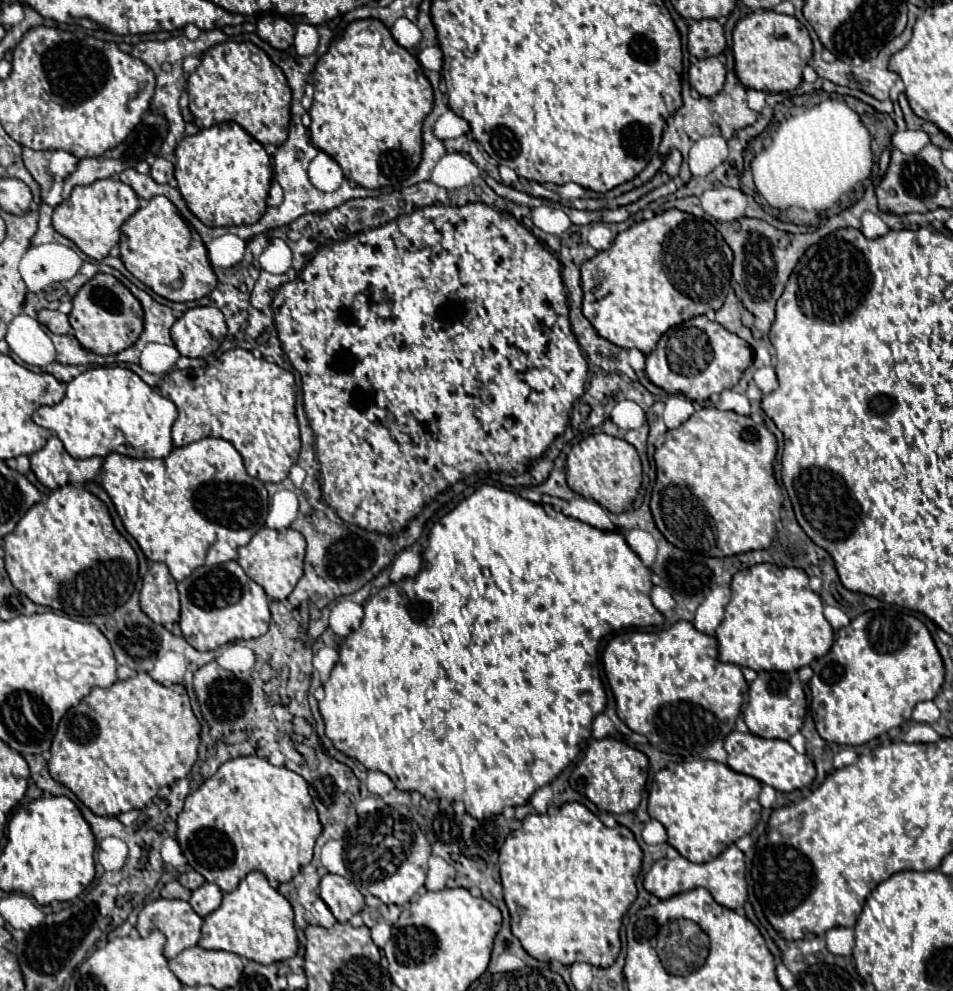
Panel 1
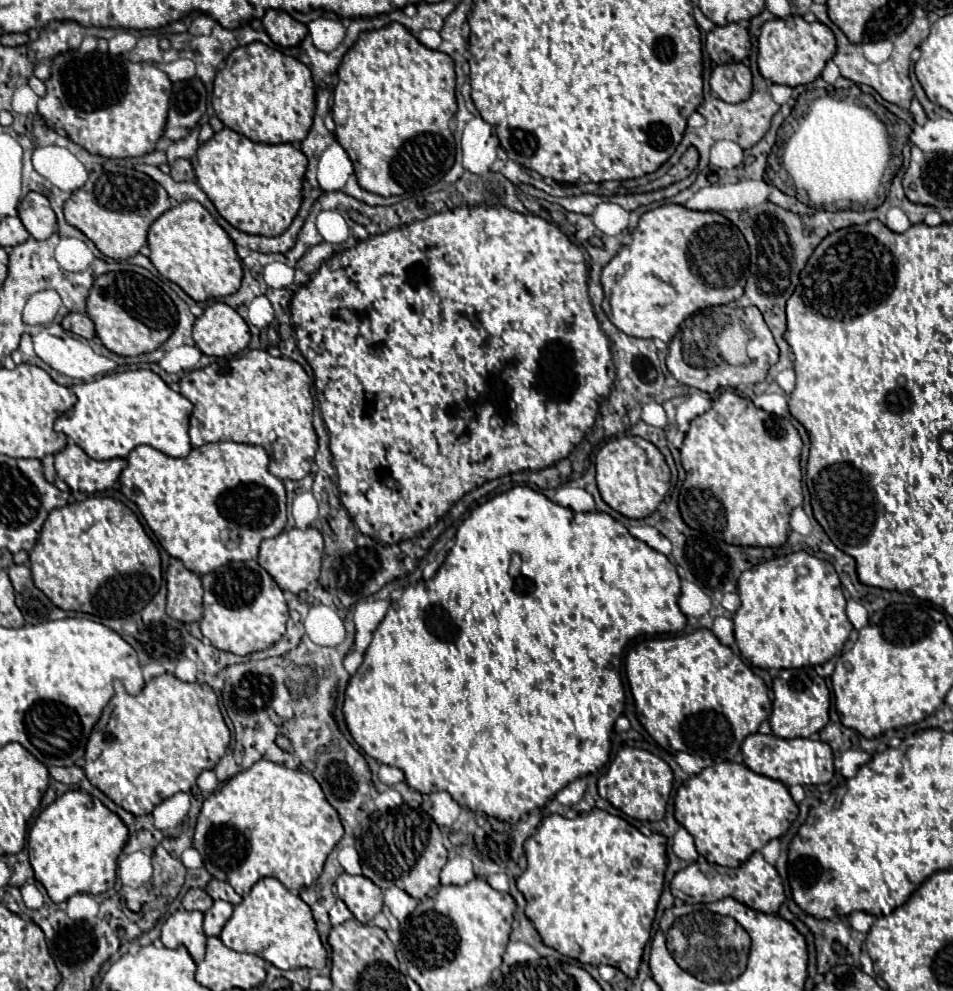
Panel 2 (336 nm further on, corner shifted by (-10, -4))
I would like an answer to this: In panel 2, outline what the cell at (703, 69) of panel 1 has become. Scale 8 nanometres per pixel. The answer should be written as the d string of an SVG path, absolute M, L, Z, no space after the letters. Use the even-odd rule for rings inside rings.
M744 64L716 66L710 76L710 86L724 102L732 102L732 104L744 102L752 94L752 72ZM726 68L734 72L734 80L724 78Z

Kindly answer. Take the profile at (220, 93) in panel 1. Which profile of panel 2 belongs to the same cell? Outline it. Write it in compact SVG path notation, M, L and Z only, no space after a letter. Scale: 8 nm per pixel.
M252 42L236 48L226 58L226 68L216 74L212 106L224 126L254 142L302 142L312 126L316 110L314 80L308 66L300 60L262 42Z

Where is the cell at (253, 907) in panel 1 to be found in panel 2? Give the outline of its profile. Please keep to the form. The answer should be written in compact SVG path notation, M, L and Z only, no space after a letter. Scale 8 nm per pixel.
M262 878L252 886L252 892L234 908L220 940L236 952L258 954L280 970L324 968L328 960L310 906L300 896L290 894L278 878Z

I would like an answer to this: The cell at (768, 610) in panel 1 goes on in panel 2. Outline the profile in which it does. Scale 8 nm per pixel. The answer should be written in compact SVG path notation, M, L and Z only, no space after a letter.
M792 552L774 560L766 560L746 572L738 580L740 608L734 614L734 636L740 654L758 668L802 668L824 664L836 656L848 642L852 624L846 616L846 598L840 578L832 564L806 552Z

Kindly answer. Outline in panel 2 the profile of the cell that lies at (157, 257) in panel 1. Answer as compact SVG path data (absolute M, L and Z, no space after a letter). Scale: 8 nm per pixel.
M186 200L164 212L150 226L148 246L156 270L176 282L196 302L230 296L240 288L242 262L236 254L236 246L200 202Z

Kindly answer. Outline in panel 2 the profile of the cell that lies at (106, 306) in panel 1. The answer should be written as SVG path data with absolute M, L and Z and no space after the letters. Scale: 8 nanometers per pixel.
M106 272L94 280L88 296L88 316L96 324L102 344L118 356L140 356L158 350L178 324L172 298L150 278L136 272Z

